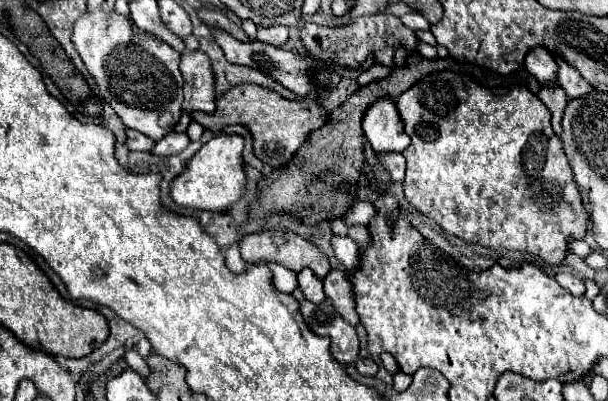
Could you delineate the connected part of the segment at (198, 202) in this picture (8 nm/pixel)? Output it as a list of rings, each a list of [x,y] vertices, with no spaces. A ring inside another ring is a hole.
[[[219,134],[205,142],[197,154],[189,160],[183,172],[171,182],[171,198],[177,206],[197,208],[197,210],[211,210],[223,212],[233,202],[237,202],[245,192],[245,172],[243,172],[243,138],[241,136],[227,136]]]

